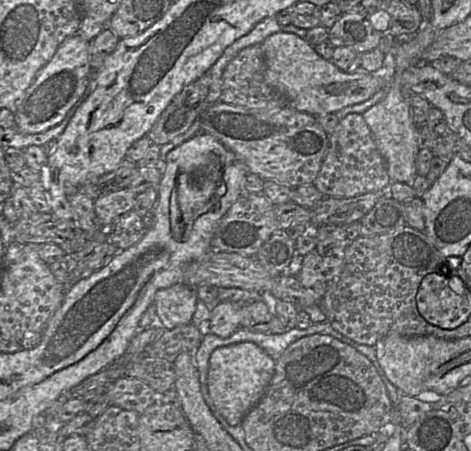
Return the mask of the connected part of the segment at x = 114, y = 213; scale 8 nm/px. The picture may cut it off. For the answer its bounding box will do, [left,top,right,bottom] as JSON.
[94,188,136,228]

